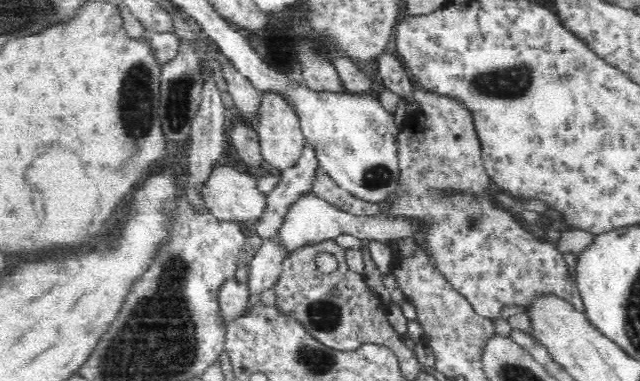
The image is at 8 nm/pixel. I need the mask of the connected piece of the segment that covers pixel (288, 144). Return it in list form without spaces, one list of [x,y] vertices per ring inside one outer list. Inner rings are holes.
[[[264,91],[261,105],[258,114],[258,124],[254,127],[259,138],[261,146],[261,156],[263,160],[271,165],[271,168],[285,171],[298,163],[302,157],[303,150],[307,145],[305,136],[302,134],[301,126],[299,125],[299,116],[297,115],[296,105],[290,96],[284,91]]]

